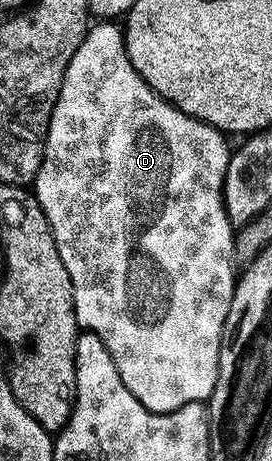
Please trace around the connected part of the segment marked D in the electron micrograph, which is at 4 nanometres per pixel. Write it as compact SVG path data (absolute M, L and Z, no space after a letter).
M99 22L90 29L84 44L77 50L76 57L69 63L64 89L61 90L60 101L52 110L52 114L53 122L49 126L45 158L33 185L33 195L39 199L45 218L49 218L57 250L61 250L61 262L65 262L69 278L73 278L75 313L80 329L84 333L96 336L107 347L121 374L121 382L125 382L133 398L137 398L137 402L141 402L141 406L145 406L151 412L169 414L190 404L210 401L217 386L223 331L229 318L229 310L233 306L237 283L237 229L231 223L223 201L223 187L233 155L233 148L227 145L228 137L213 126L177 110L147 85L145 78L141 78L141 74L133 70L133 62L129 62L127 53L124 29L115 22Z

